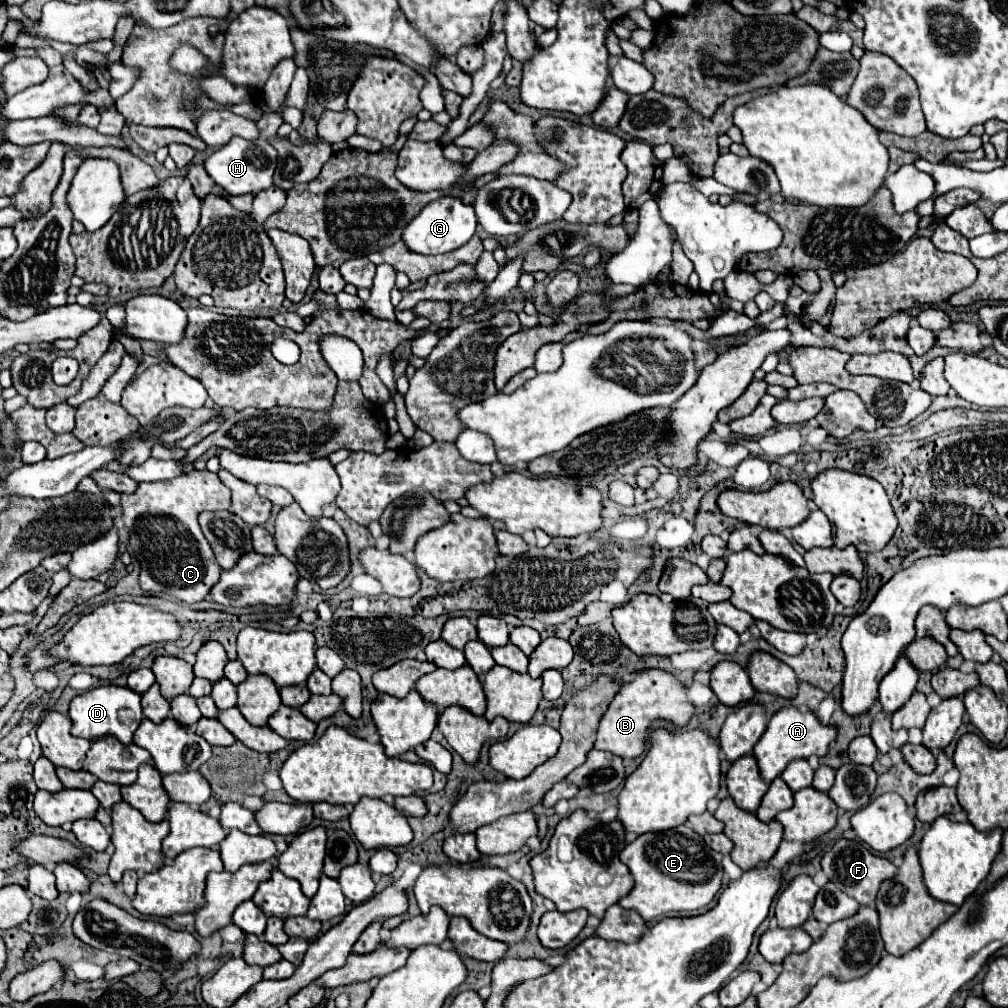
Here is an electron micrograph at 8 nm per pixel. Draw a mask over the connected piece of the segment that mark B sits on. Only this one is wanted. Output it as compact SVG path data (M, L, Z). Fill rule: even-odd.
M644 670L632 682L626 682L620 688L618 696L614 696L598 728L596 748L612 752L620 758L636 758L646 748L652 722L664 720L674 724L676 728L684 728L690 722L692 714L694 704L688 700L684 684L674 674L662 670Z

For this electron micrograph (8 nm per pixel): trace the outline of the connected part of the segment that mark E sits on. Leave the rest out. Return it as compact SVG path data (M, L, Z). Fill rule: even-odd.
M688 824L666 832L650 832L638 836L620 852L620 860L632 872L636 886L618 904L636 910L642 918L652 922L658 916L682 910L698 910L714 900L722 888L722 854L706 846Z

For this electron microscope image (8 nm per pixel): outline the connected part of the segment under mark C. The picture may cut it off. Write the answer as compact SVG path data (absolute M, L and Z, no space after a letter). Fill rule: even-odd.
M192 470L184 476L164 482L140 482L134 494L122 496L122 510L124 526L130 530L130 546L134 548L138 560L144 560L148 564L140 572L142 590L154 594L168 594L186 604L202 602L210 594L212 586L220 580L222 568L218 568L218 562L210 552L210 544L206 544L206 538L198 528L198 514L204 510L230 510L230 490L220 484L220 478L208 470Z

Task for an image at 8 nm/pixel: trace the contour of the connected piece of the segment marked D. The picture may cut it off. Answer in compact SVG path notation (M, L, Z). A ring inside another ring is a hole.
M100 686L92 688L84 694L78 694L70 702L70 712L72 720L72 736L86 738L90 742L102 738L102 736L116 736L122 744L130 744L134 730L142 722L142 708L140 708L140 694L134 694L130 688L120 688L120 686Z

